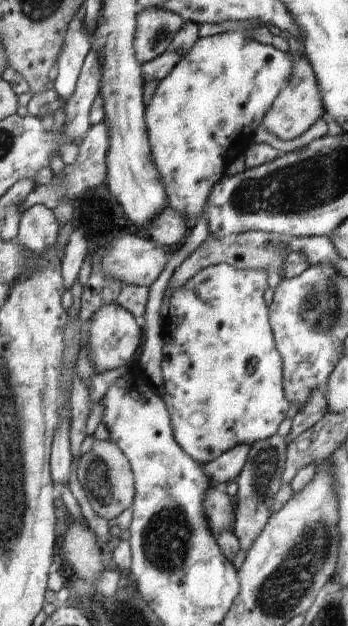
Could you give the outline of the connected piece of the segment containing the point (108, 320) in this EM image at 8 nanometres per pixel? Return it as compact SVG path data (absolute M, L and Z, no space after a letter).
M117 302L106 304L106 306L98 308L98 312L94 312L94 316L90 318L87 326L88 338L86 338L86 344L88 344L88 352L94 360L96 373L124 366L136 354L136 350L142 344L142 330L140 330L136 321L133 313L128 312L126 308L122 308Z

